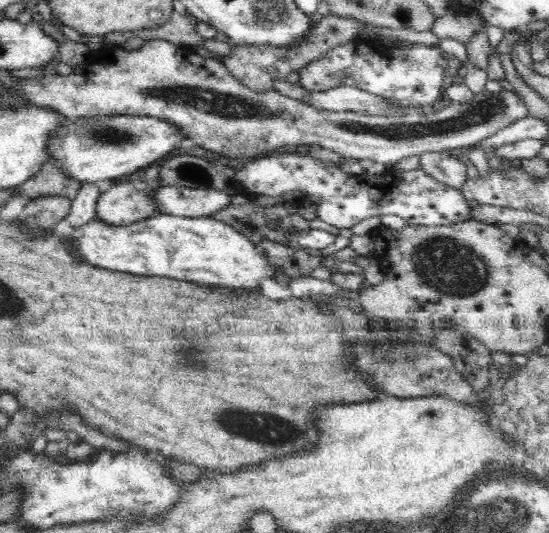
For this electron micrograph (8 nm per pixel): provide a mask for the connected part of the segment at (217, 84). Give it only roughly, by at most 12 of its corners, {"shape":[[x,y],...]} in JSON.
{"shape":[[151,39],[45,65],[17,95],[66,118],[165,120],[227,157],[285,144],[394,165],[529,115],[486,89],[368,116],[254,92]]}

